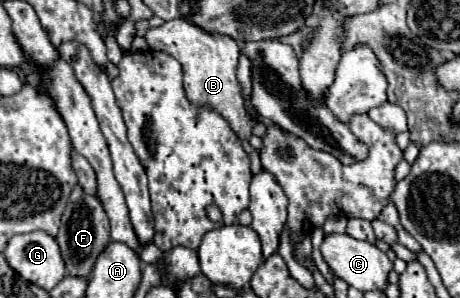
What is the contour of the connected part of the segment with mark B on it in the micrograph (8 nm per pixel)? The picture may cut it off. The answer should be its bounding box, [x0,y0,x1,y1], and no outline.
[144,18,258,140]

